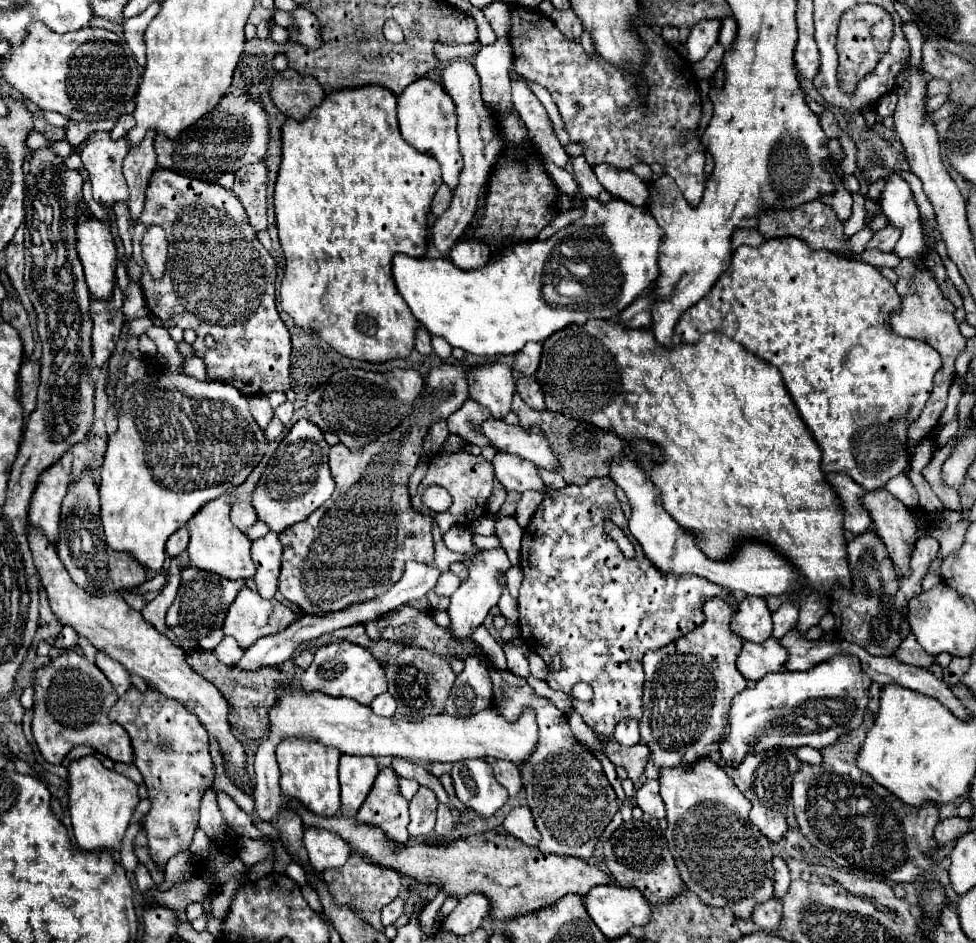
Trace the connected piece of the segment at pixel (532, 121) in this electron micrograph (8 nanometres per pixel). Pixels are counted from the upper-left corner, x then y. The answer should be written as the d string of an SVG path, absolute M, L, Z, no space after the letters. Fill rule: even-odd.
M512 82L512 100L514 100L516 112L520 114L520 118L524 120L524 124L528 128L534 148L544 158L566 168L566 164L570 162L570 156L558 142L552 122L546 114L546 108L542 106L542 102L526 88L524 82Z

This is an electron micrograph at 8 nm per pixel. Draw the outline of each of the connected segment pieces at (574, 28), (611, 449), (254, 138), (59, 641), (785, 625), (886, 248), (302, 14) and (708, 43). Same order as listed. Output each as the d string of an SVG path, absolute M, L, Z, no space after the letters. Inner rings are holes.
M554 10L554 14L550 18L560 28L560 32L564 36L568 36L570 40L580 40L580 34L582 34L584 26L580 24L580 18L576 14L572 14L570 10L564 10L564 12Z
M514 394L514 398L512 398L512 412L518 414L520 426L528 428L532 424L538 424L540 428L544 428L544 436L548 438L548 442L552 444L552 452L560 460L560 470L558 472L564 476L564 480L568 484L582 486L590 478L608 476L610 462L624 452L624 442L614 432L606 432L602 428L590 426L590 424L586 424L582 420L574 420L570 416L560 416L556 412L532 410L522 402L522 398L518 394Z
M246 90L228 92L208 116L202 116L192 128L186 128L176 136L176 140L168 140L162 132L156 134L154 146L158 154L158 166L168 168L180 174L192 174L194 178L206 182L218 182L218 178L226 172L238 172L244 164L260 162L266 156L270 138L268 114L260 100L252 98Z
M64 626L60 636L56 638L56 646L58 648L74 648L76 646L76 638L78 638L78 634L74 632L74 628L72 626Z
M784 602L774 614L772 614L772 620L774 620L774 632L772 636L776 640L780 640L790 628L794 628L796 620L798 620L798 606L796 604L790 604L790 602Z
M888 224L884 230L880 230L872 236L872 240L868 242L868 248L878 248L882 252L892 252L898 238L900 238L900 230L896 226Z
M296 8L292 12L292 16L296 18L298 30L290 30L290 38L296 40L302 46L308 48L320 48L322 46L322 36L320 36L320 22L318 18L308 10L308 8Z
M702 20L700 24L696 24L686 40L688 60L700 62L708 54L708 50L718 42L718 32L720 20Z

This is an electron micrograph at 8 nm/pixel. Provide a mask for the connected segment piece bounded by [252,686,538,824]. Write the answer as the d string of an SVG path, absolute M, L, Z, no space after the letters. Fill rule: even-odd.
M292 686L282 688L282 698L270 710L270 738L266 738L256 752L256 788L254 788L254 822L276 822L280 804L284 804L280 792L280 772L276 770L276 744L282 736L312 736L326 746L334 746L344 754L360 756L400 756L408 760L424 762L458 762L470 758L502 758L514 764L522 764L536 748L538 724L534 712L526 708L520 718L510 724L496 714L494 708L482 710L470 718L454 718L448 714L428 716L424 722L402 722L396 718L376 716L368 706L358 704L352 698L330 698L314 692L306 694Z

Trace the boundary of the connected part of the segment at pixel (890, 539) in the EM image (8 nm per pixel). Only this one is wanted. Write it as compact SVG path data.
M874 490L864 496L864 506L872 514L874 530L888 548L888 554L900 576L908 572L908 560L916 544L914 514L886 490Z

